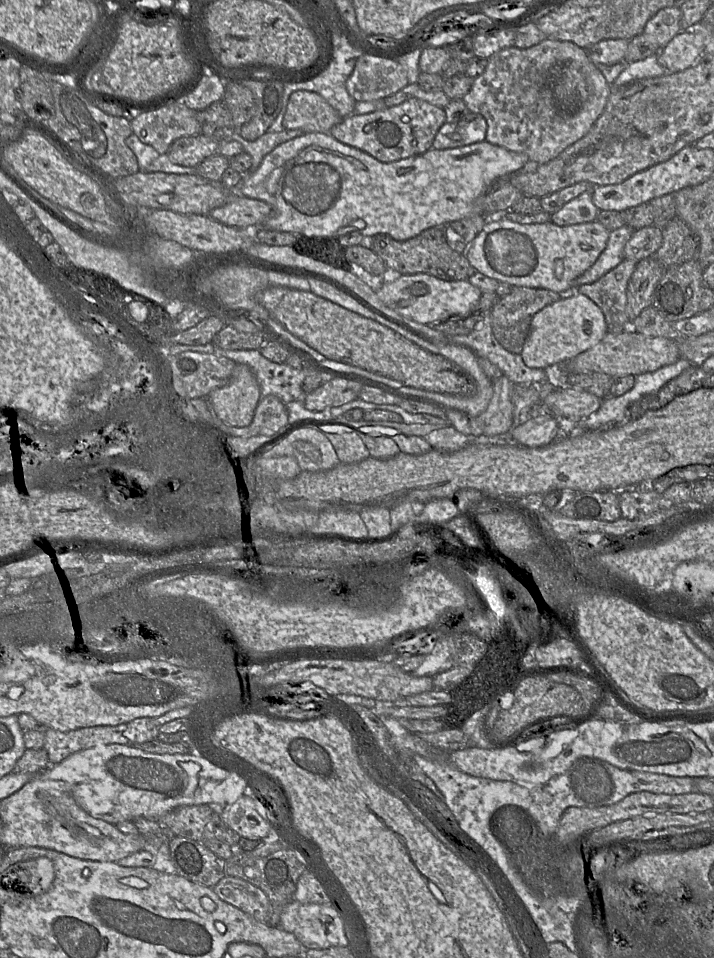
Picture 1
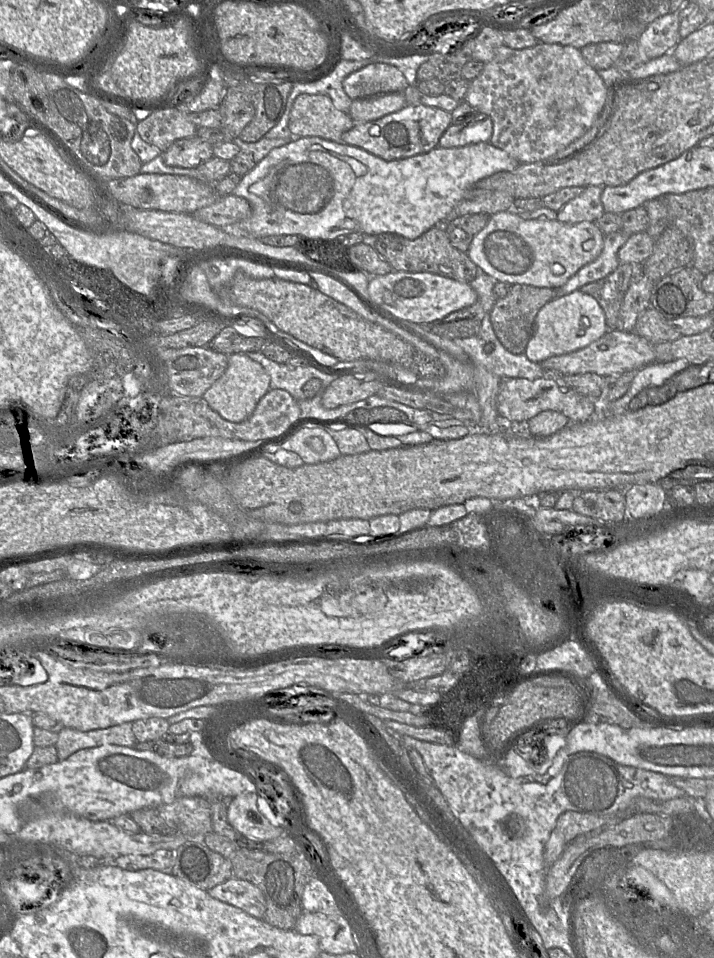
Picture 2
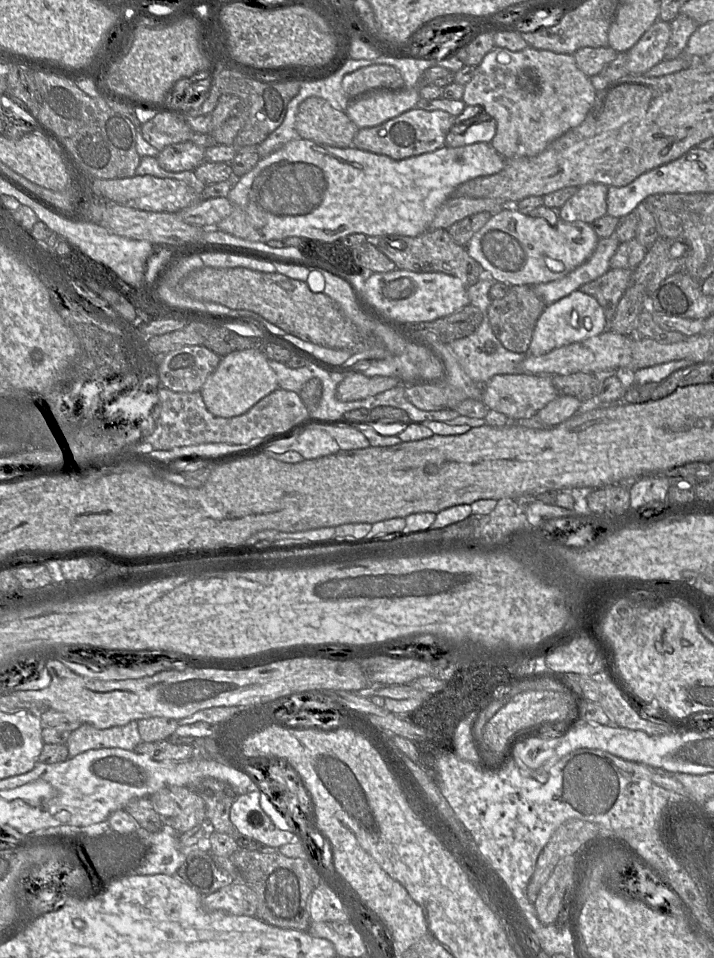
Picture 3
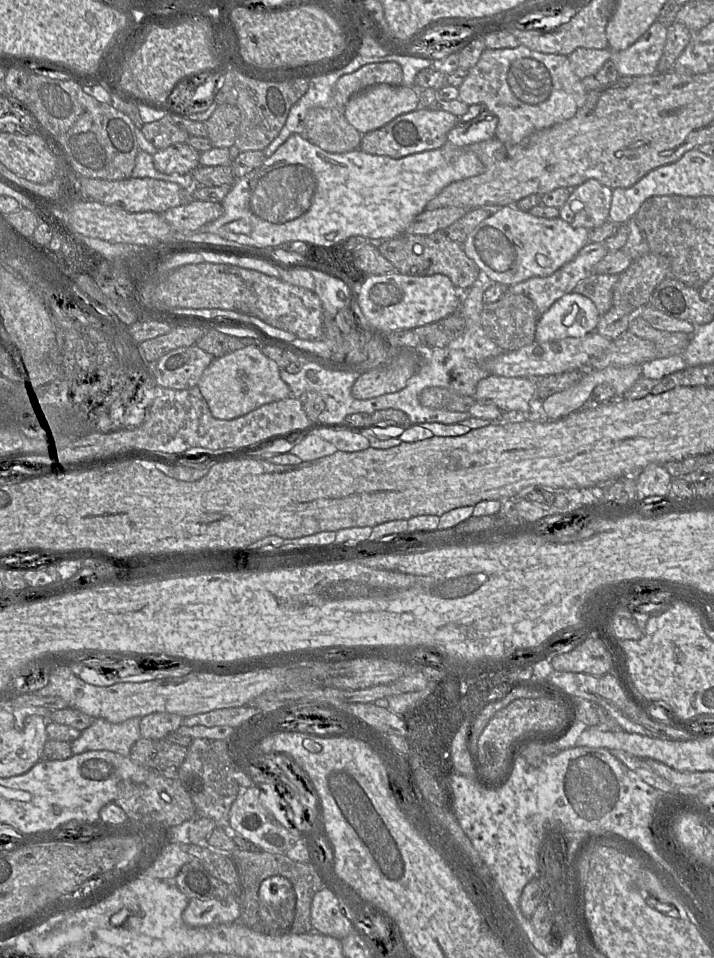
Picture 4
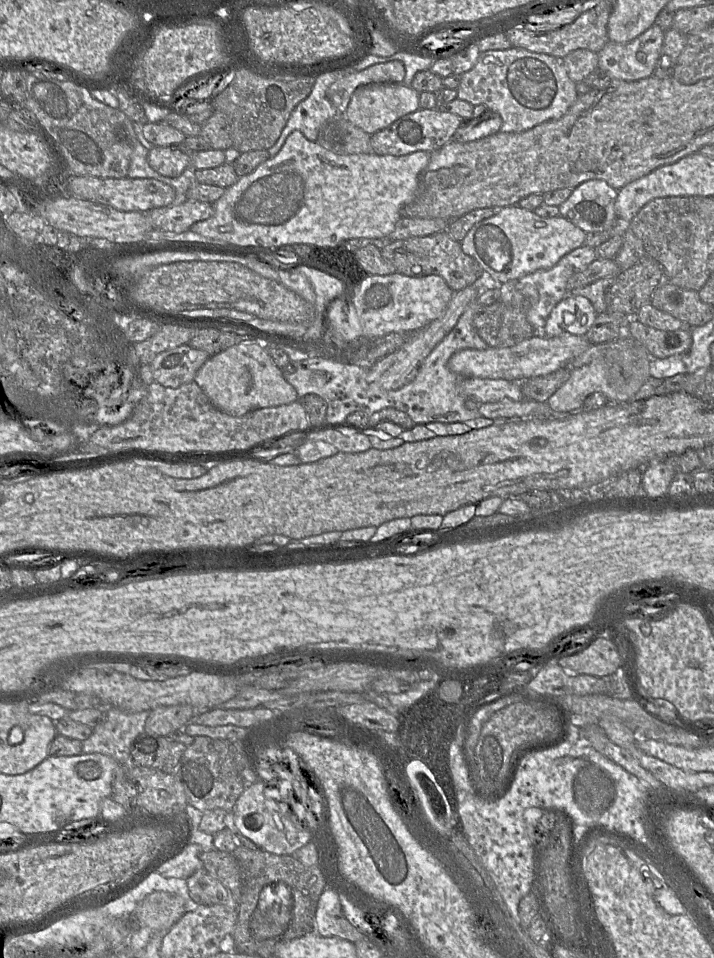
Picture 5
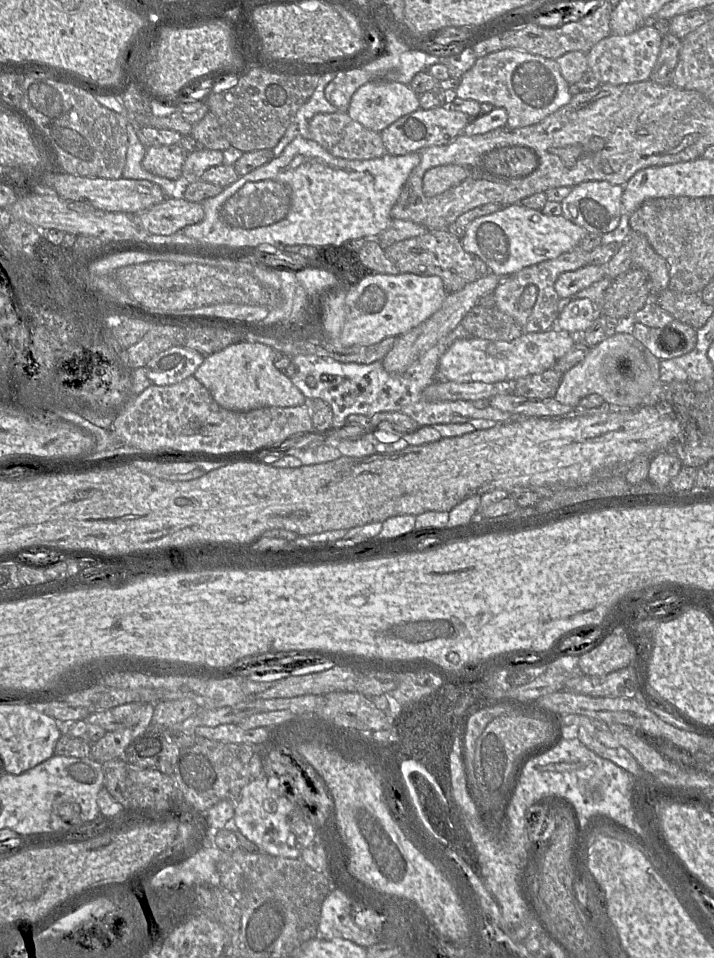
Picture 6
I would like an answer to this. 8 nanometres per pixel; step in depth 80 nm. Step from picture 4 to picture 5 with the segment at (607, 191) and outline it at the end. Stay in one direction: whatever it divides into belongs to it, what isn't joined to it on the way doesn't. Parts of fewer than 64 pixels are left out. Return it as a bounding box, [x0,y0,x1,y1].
[559,180,618,233]

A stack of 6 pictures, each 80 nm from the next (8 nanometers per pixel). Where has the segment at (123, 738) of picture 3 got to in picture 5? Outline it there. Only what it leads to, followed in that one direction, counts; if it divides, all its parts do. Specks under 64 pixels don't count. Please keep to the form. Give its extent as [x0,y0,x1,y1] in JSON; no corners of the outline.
[82,707,150,768]

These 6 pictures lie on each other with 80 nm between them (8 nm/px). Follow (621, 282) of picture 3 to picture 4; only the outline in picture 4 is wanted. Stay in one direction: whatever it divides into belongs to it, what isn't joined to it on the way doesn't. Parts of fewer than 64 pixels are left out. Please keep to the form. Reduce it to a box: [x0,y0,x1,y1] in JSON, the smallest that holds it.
[573,274,618,316]

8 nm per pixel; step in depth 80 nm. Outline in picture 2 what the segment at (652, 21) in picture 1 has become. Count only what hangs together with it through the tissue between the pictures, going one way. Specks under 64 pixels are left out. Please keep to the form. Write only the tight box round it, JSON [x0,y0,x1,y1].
[637,12,681,63]

